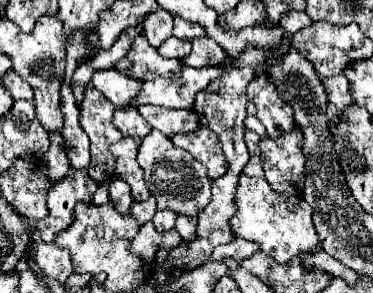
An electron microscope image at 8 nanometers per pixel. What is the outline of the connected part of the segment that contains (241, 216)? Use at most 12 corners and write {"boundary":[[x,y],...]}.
{"boundary":[[257,133],[239,175],[235,237],[277,263],[319,245],[313,209],[263,175]]}

